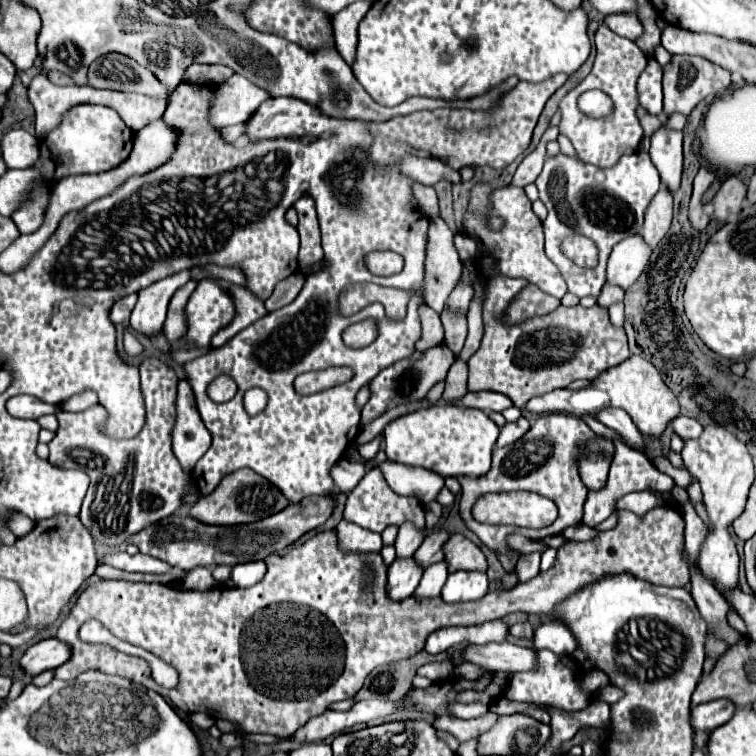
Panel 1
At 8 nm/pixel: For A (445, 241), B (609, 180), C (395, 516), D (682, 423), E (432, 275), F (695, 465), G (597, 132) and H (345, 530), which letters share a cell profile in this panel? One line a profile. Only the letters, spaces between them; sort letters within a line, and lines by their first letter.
A E
B
C
D
F
G
H

